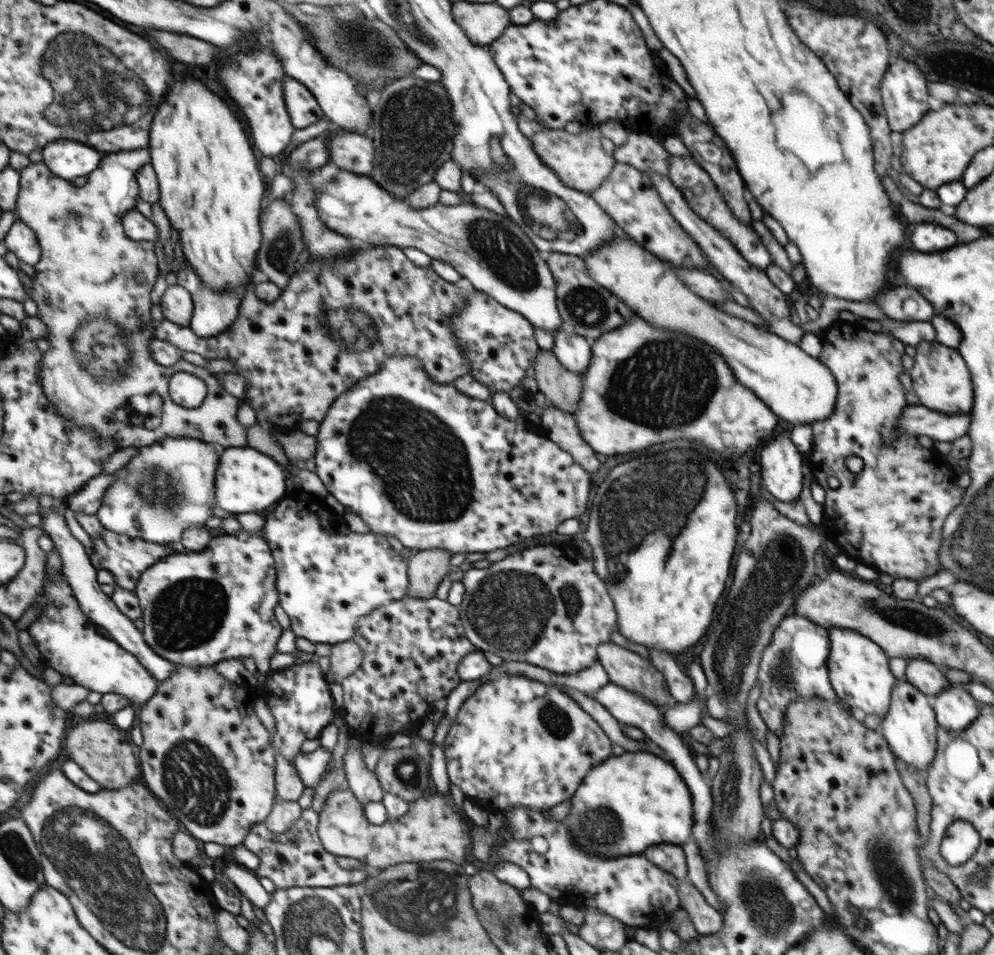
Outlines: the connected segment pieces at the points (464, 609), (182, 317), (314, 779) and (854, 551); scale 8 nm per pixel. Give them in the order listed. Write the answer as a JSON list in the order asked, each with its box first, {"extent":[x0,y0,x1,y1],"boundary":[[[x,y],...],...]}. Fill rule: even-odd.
[{"extent":[457,540,619,675],"boundary":[[[572,540],[518,550],[490,567],[472,567],[461,581],[465,595],[457,608],[468,640],[505,661],[525,662],[559,675],[579,673],[597,659],[597,646],[610,642],[610,634],[619,628],[606,583],[595,573],[593,559],[580,554]]]},{"extent":[159,283,194,326],"boundary":[[[179,283],[166,289],[159,306],[164,314],[164,319],[179,323],[180,326],[189,326],[194,302],[188,290],[179,286]]]},{"extent":[293,746,332,787],"boundary":[[[320,746],[314,752],[298,753],[293,762],[303,783],[307,787],[316,787],[321,781],[321,776],[326,773],[331,758],[332,751]]]},{"extent":[808,318,964,581],"boundary":[[[837,318],[834,323],[823,332],[822,335],[822,354],[818,357],[820,364],[824,364],[834,374],[838,388],[836,394],[836,405],[829,418],[816,421],[811,424],[813,428],[813,449],[808,456],[808,466],[812,472],[812,478],[825,490],[825,503],[823,504],[823,521],[826,534],[825,538],[837,543],[841,547],[842,554],[847,554],[855,559],[859,564],[867,564],[878,573],[886,572],[896,579],[912,579],[913,581],[922,581],[934,574],[938,574],[941,568],[939,563],[939,550],[942,544],[942,529],[946,517],[958,506],[963,499],[964,489],[958,485],[957,473],[952,465],[947,462],[946,457],[940,454],[934,447],[922,447],[918,443],[918,438],[905,434],[899,430],[899,418],[904,414],[904,408],[908,406],[905,393],[908,388],[907,380],[903,377],[905,368],[902,365],[902,356],[905,354],[905,345],[892,335],[887,333],[869,332],[859,322],[844,321]],[[848,456],[858,456],[862,458],[864,468],[859,474],[853,474],[846,466]]]}]

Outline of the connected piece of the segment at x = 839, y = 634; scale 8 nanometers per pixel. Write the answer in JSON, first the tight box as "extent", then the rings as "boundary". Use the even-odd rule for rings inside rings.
{"extent":[827,628,896,718],"boundary":[[[827,628],[830,650],[827,658],[829,679],[833,689],[850,708],[860,708],[866,714],[878,714],[884,718],[896,678],[888,668],[888,655],[875,642],[853,630]]]}

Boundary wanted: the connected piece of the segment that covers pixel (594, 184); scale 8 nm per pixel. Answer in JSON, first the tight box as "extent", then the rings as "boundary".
{"extent":[532,126,616,194],"boundary":[[[598,126],[582,129],[579,134],[568,133],[564,129],[543,129],[534,133],[532,147],[540,160],[566,185],[574,190],[589,194],[595,191],[616,164],[601,144],[602,134]]]}

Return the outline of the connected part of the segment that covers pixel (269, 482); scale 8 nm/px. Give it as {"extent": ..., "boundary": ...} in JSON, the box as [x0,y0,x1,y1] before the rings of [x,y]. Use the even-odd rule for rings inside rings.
{"extent":[215,447,290,515],"boundary":[[[240,447],[222,448],[219,458],[219,470],[215,480],[215,497],[220,508],[232,515],[256,513],[258,510],[270,508],[278,500],[288,495],[290,483],[282,476],[282,468],[274,459],[264,456],[262,452]]]}

